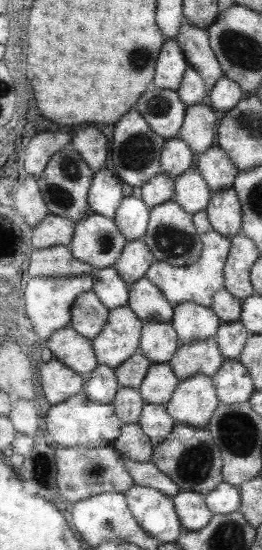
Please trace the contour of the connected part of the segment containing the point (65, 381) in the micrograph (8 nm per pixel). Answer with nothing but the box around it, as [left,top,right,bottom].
[38,348,82,404]

